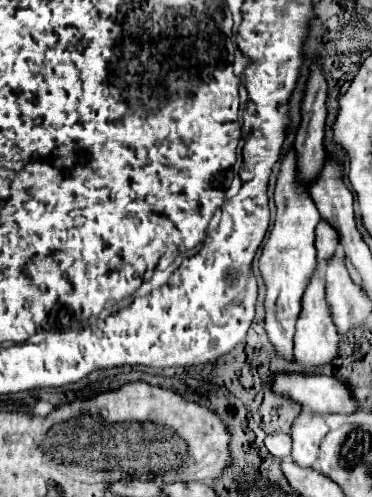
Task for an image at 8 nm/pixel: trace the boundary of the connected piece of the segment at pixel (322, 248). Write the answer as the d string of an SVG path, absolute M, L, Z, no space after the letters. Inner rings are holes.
M320 221L316 227L316 251L318 251L316 259L318 259L318 263L328 263L334 257L338 245L340 245L338 233L328 223Z

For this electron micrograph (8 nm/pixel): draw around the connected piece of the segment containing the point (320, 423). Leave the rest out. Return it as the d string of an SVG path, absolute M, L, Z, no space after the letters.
M300 411L300 415L294 419L290 437L294 441L292 447L292 461L300 467L314 467L318 459L318 445L320 439L328 433L328 425L324 419L310 411Z

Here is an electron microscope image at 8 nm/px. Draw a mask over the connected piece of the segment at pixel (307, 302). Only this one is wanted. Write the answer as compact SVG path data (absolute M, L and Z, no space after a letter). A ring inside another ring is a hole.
M316 271L316 275L312 277L312 281L304 293L302 313L300 313L300 319L296 323L296 335L294 335L296 363L304 369L330 365L338 357L338 343L340 343L340 337L338 337L338 331L328 315L328 303L324 299L324 279L320 277L320 271Z

